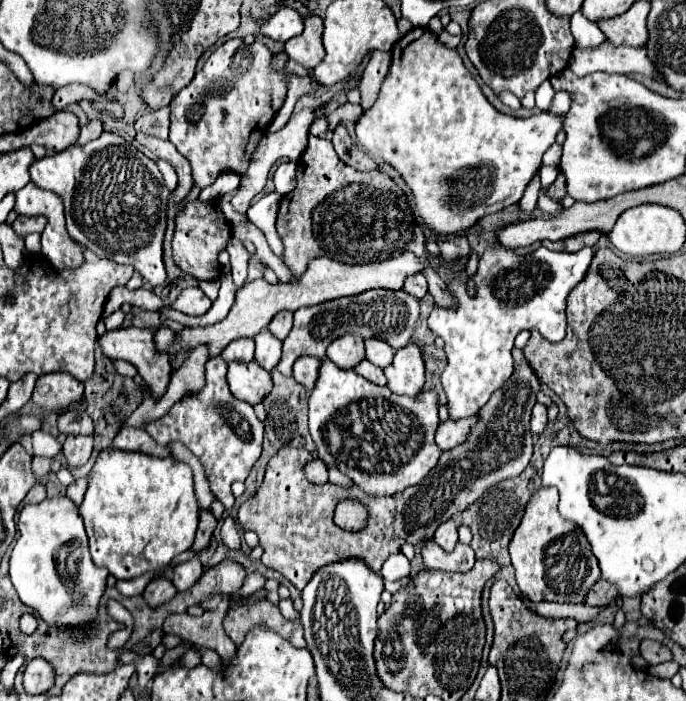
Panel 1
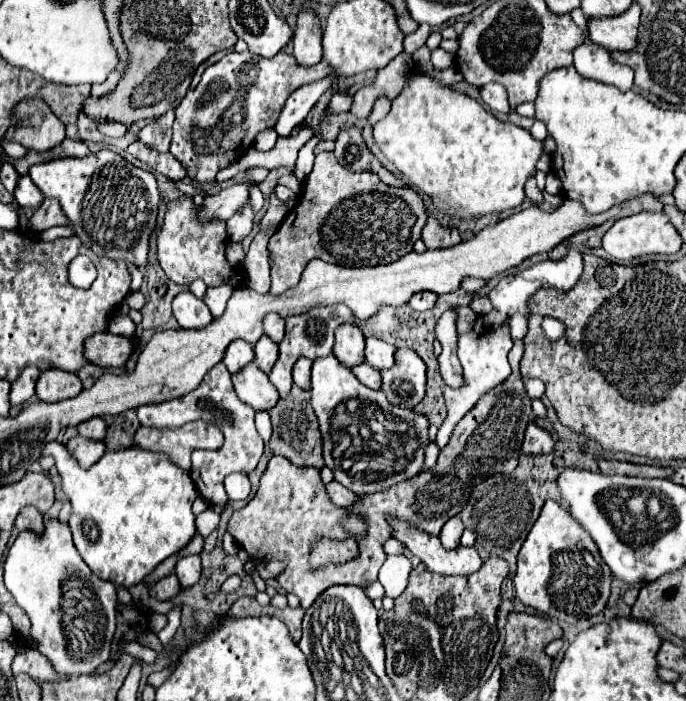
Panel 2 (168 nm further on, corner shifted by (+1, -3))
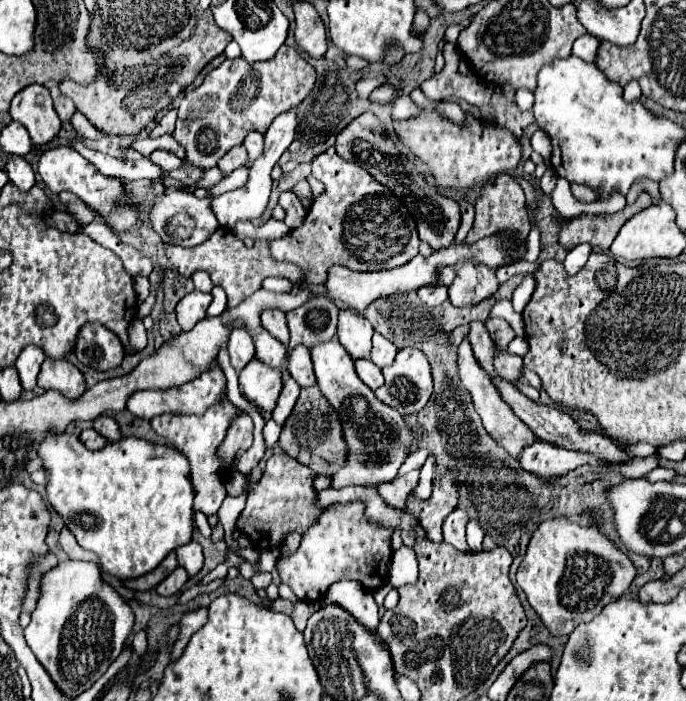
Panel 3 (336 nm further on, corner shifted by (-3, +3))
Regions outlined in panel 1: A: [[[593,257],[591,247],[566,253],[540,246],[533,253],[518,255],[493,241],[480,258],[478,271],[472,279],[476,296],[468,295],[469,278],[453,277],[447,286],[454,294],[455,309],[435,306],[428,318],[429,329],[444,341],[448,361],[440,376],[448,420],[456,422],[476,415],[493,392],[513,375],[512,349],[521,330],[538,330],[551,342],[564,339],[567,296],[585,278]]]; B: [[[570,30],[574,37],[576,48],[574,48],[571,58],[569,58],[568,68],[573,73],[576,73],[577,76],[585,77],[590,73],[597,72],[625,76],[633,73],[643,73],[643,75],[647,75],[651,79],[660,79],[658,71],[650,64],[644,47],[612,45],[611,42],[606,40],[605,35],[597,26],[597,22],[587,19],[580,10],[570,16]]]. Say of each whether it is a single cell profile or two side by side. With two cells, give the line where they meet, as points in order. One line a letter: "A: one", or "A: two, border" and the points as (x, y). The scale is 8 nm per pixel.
A: one
B: two, border (605, 40), (595, 46), (576, 48)

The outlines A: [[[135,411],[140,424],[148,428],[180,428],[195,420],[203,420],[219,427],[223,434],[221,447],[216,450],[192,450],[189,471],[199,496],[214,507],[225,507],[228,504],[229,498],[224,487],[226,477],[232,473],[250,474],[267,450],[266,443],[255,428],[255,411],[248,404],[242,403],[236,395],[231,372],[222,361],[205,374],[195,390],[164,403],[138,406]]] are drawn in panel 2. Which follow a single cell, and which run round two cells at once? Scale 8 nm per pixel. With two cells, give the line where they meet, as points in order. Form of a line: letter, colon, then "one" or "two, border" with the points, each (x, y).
A: one

